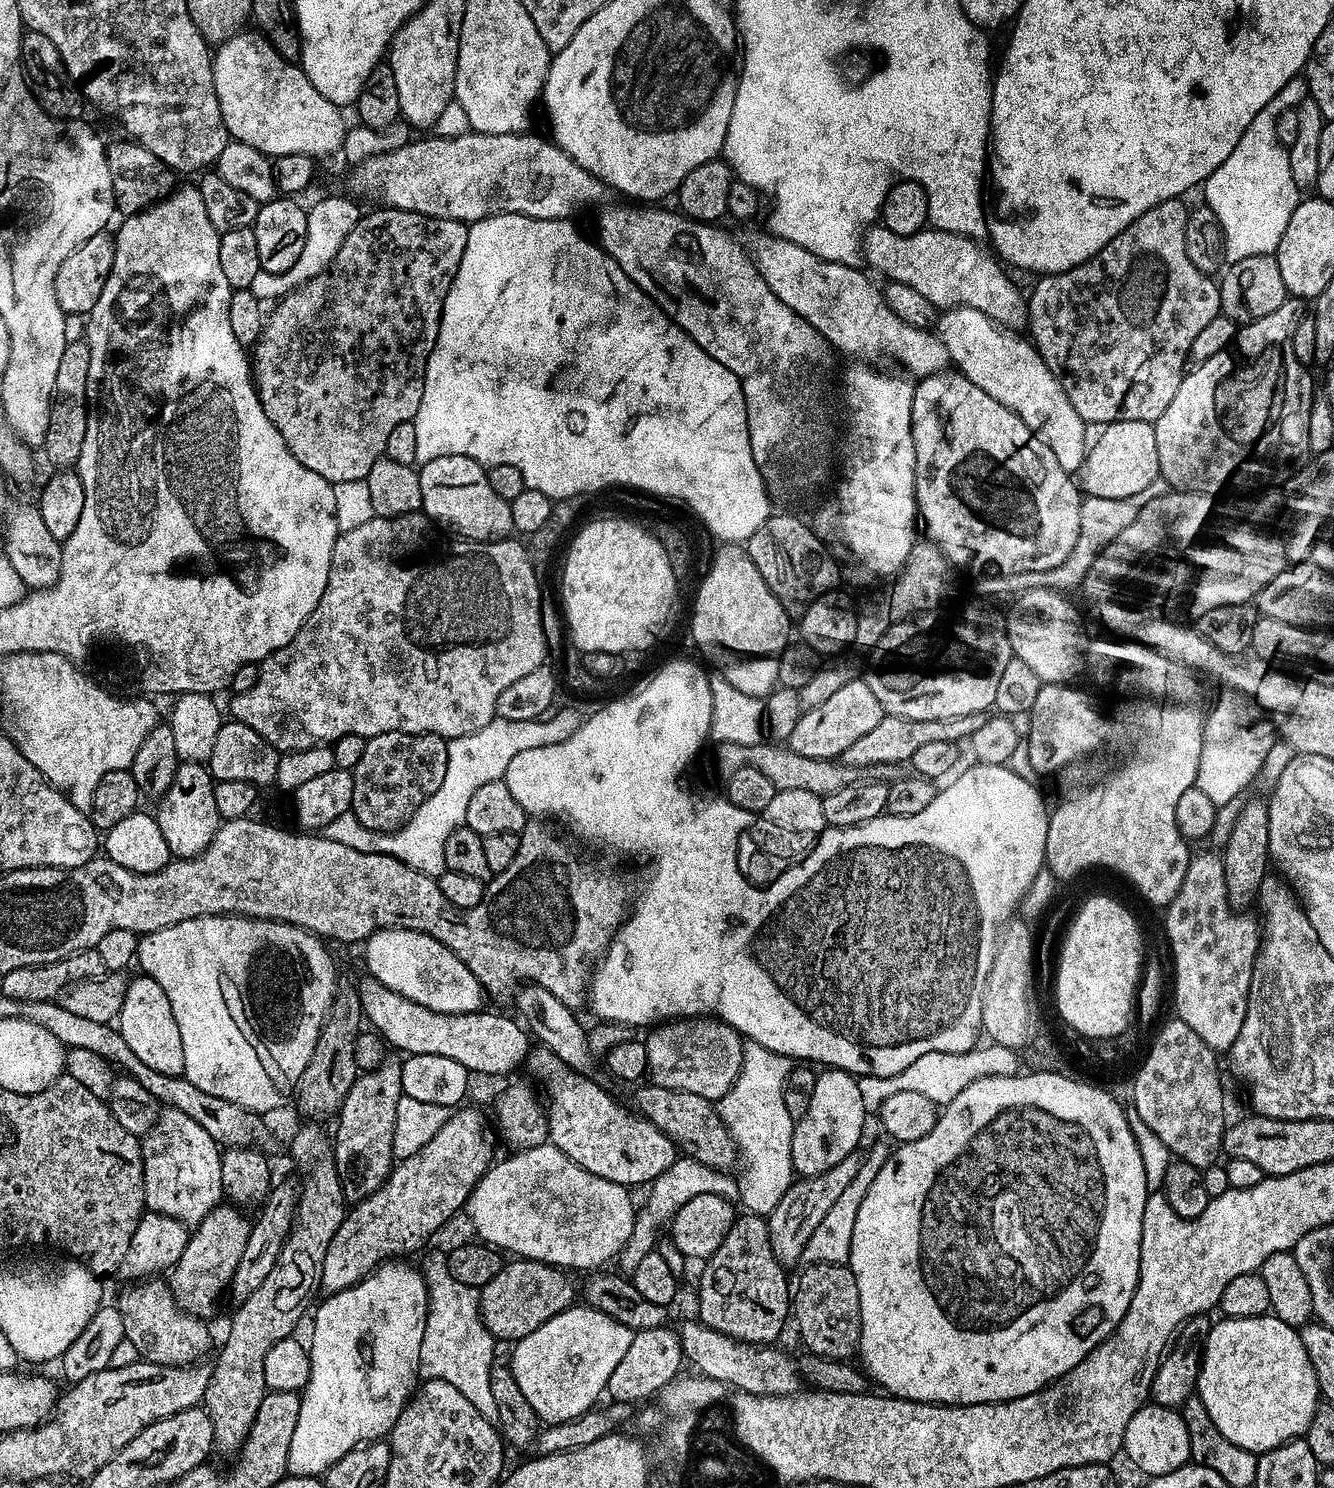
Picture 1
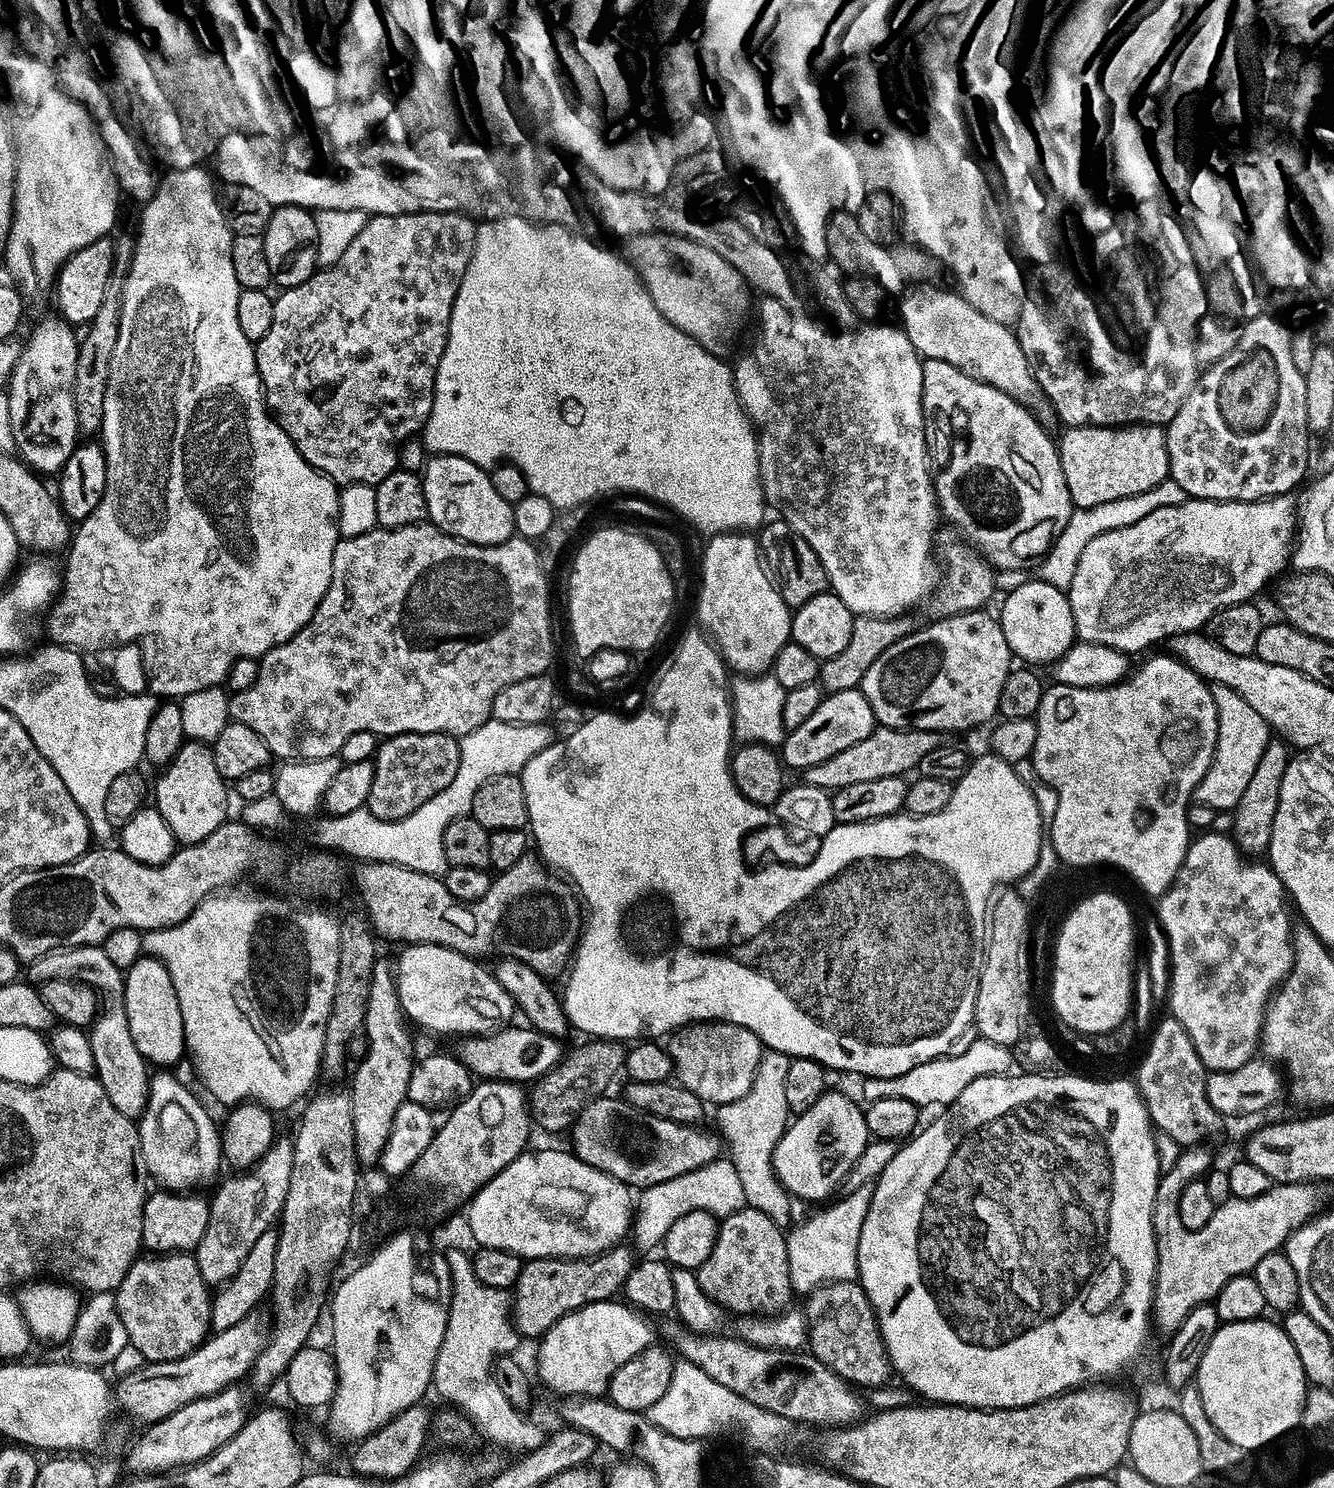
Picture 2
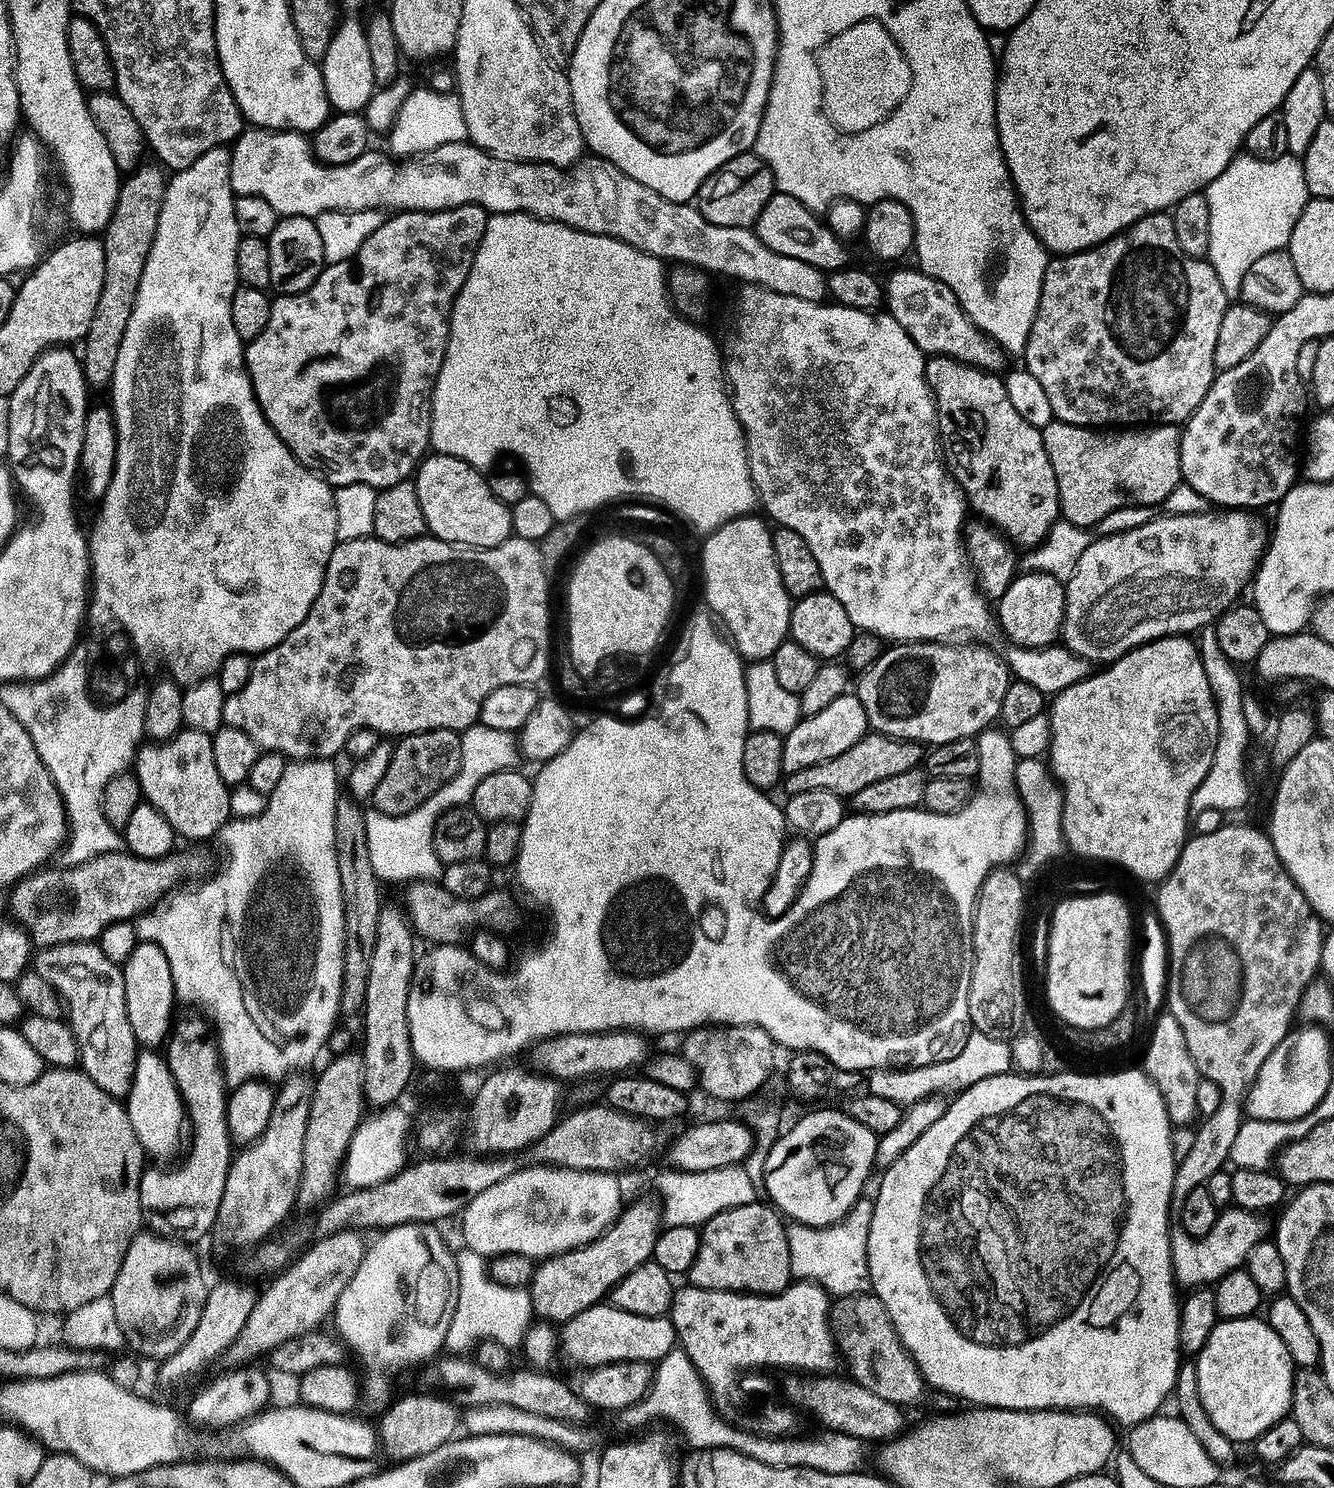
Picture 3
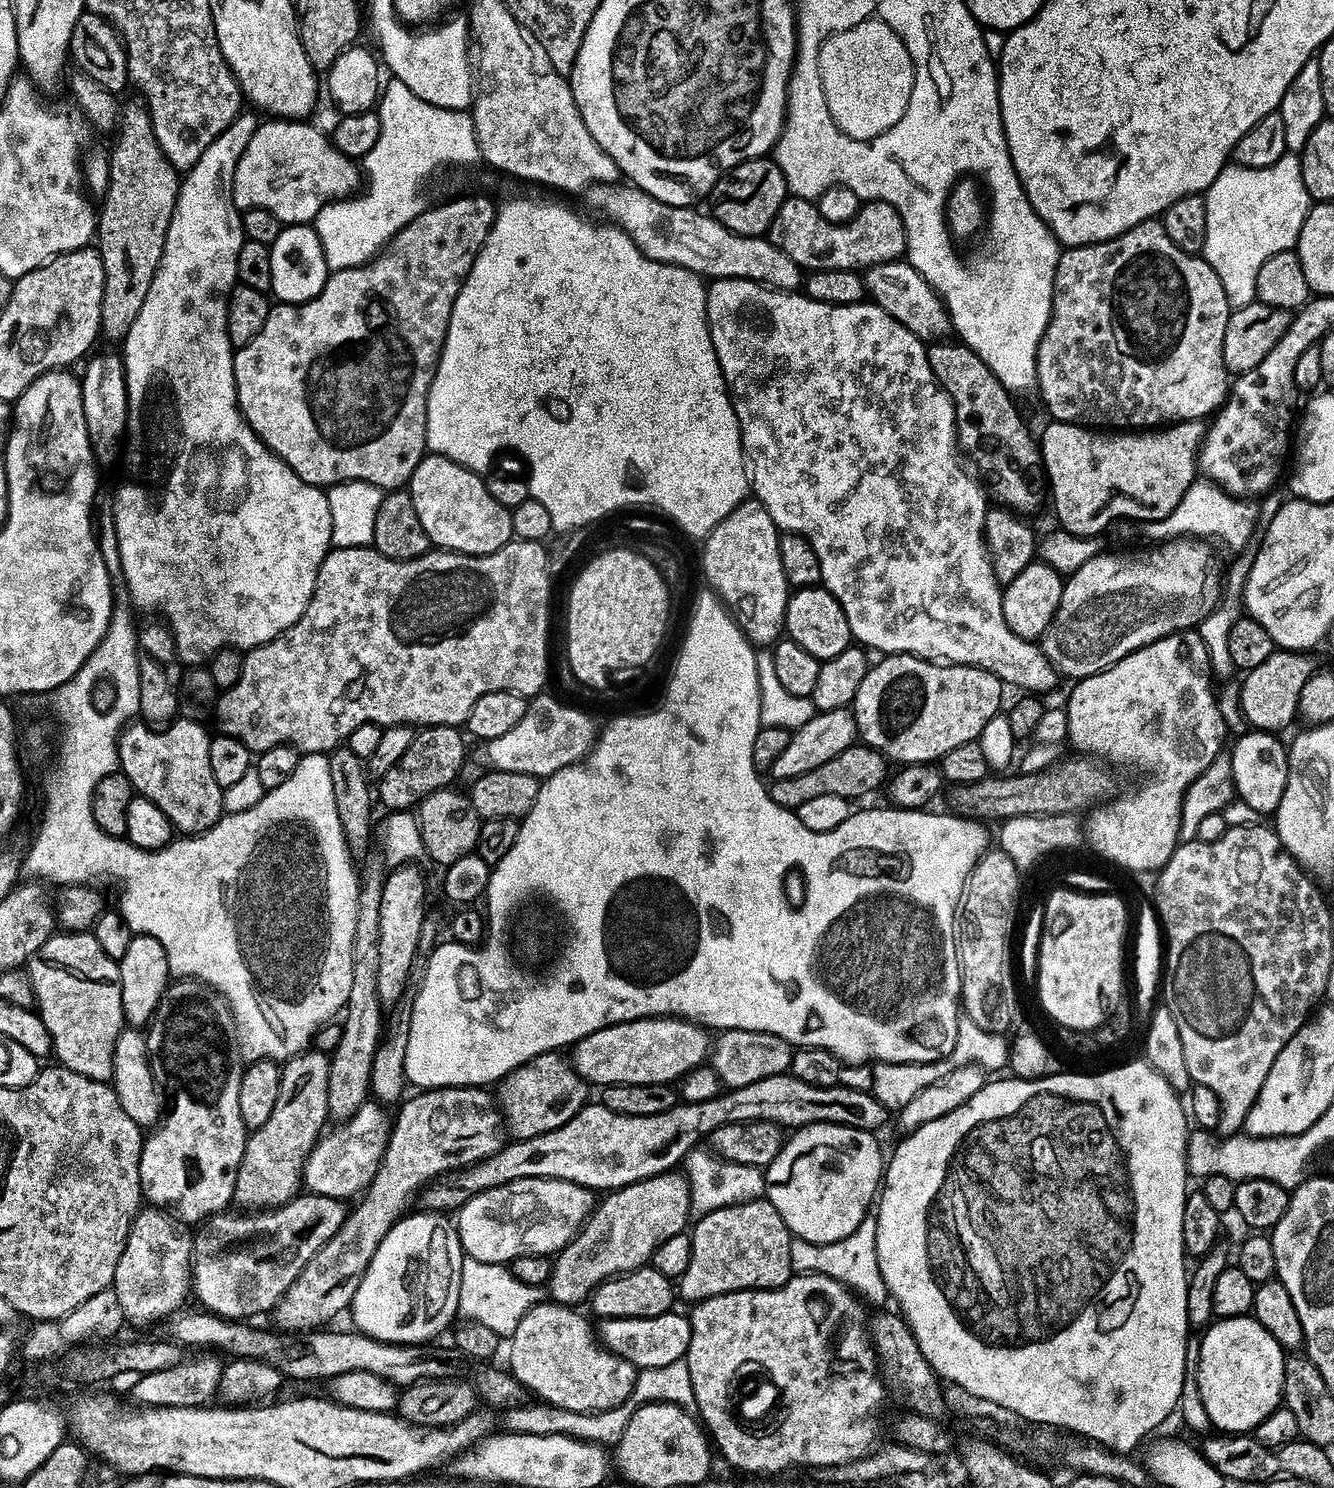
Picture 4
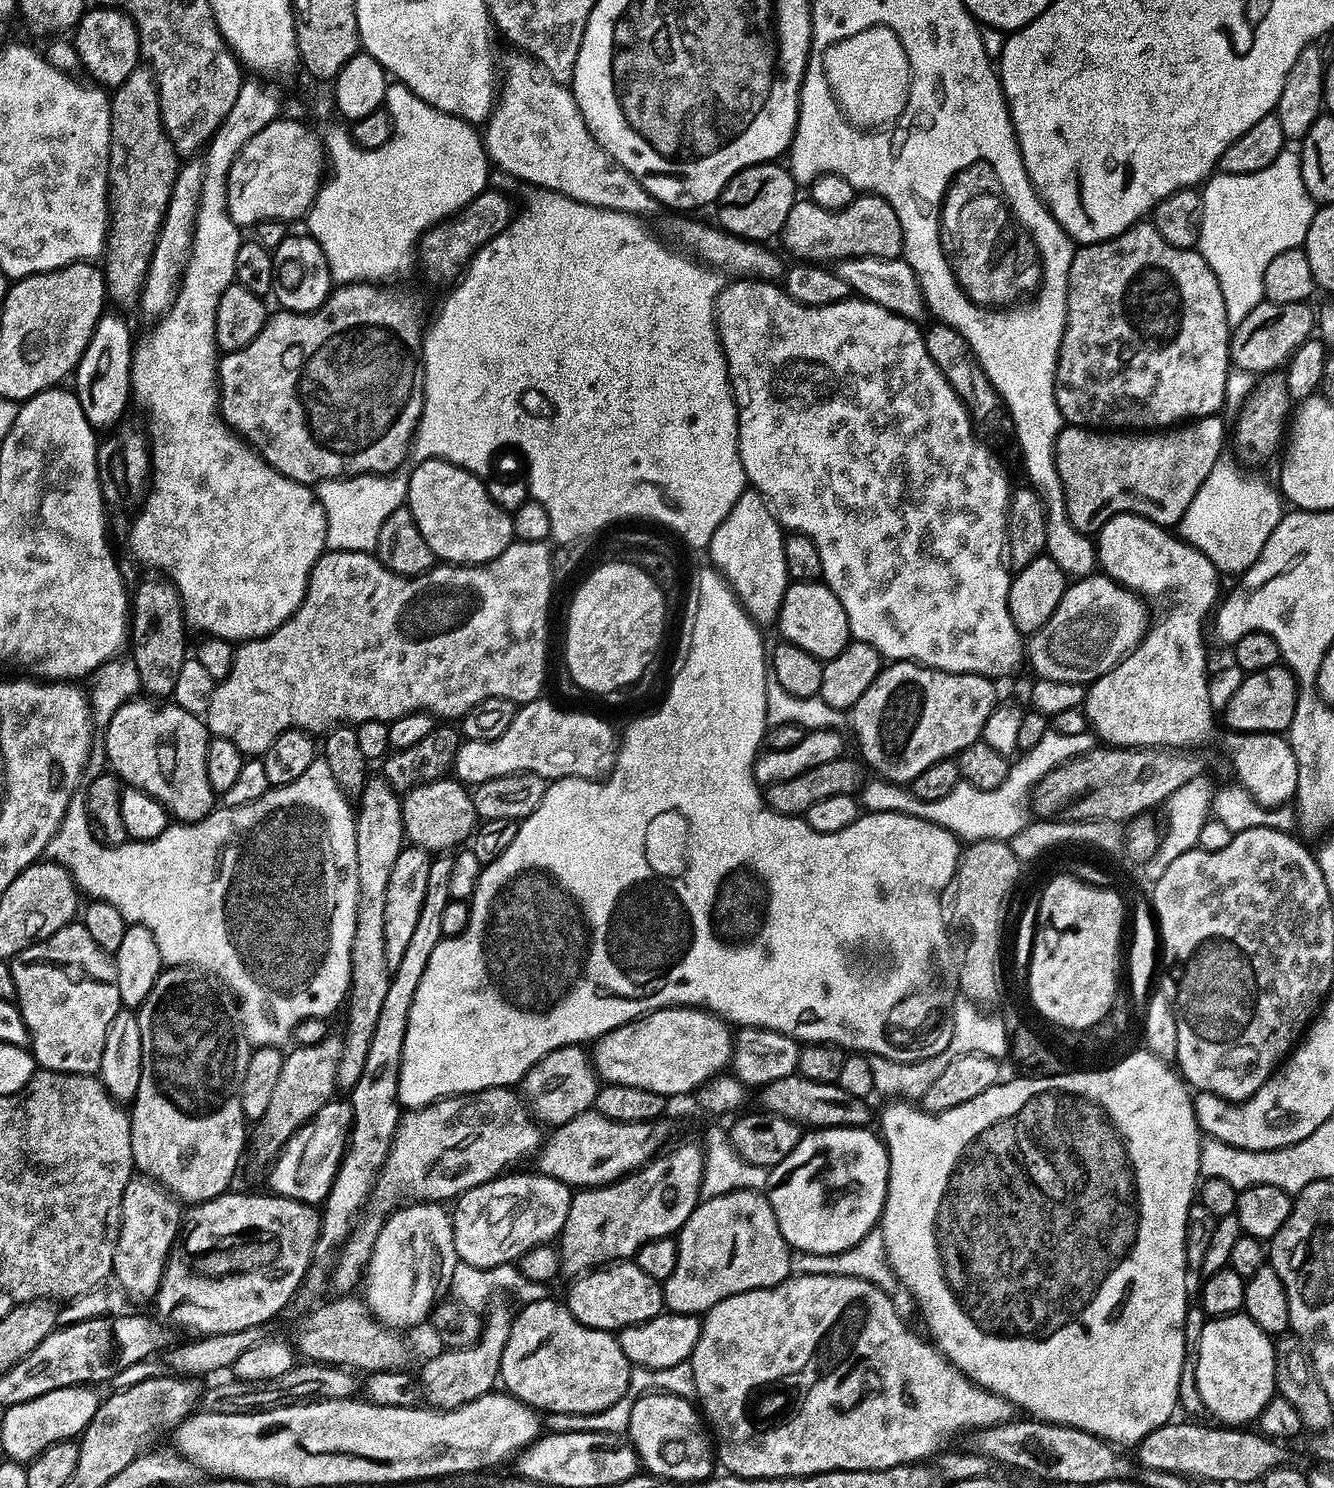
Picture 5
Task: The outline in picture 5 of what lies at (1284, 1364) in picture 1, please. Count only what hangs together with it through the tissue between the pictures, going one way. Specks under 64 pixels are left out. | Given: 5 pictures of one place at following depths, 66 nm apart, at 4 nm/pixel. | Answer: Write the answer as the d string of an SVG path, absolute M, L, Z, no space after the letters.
M1246 1314L1238 1316L1222 1316L1219 1318L1212 1318L1205 1323L1202 1330L1202 1338L1200 1339L1200 1353L1198 1354L1198 1394L1202 1394L1202 1402L1205 1409L1209 1413L1213 1412L1217 1416L1219 1423L1224 1426L1248 1426L1251 1422L1259 1421L1262 1410L1266 1410L1266 1406L1277 1395L1276 1390L1276 1346L1273 1337L1269 1336L1267 1332L1262 1331L1257 1324L1253 1322Z

